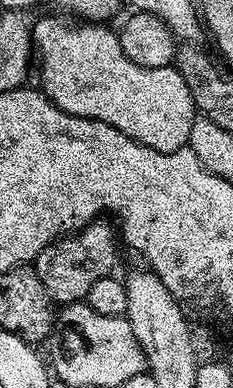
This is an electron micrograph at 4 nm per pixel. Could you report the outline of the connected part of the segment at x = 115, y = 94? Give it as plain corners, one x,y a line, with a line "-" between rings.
44,16
37,22
36,28
31,29
32,39
34,41
35,51
38,53
38,64
40,60
40,84
45,96
53,100
63,112
66,114
74,114
82,118
90,118
91,120
101,120
110,126
114,126
118,130
122,130
122,134
126,134
130,138
137,140
142,146
150,146
150,150
158,150
159,152
176,152
180,148
187,145
190,138
190,130
194,126
198,115
196,103
190,94
190,86
186,86
186,82
182,82
182,74
176,71
175,67
166,68
147,68
146,66
138,66
134,62
130,62
130,58
126,58
126,54
120,48
120,37
115,31
108,29
109,25
104,22
76,22
71,28
64,20
59,20
56,16

